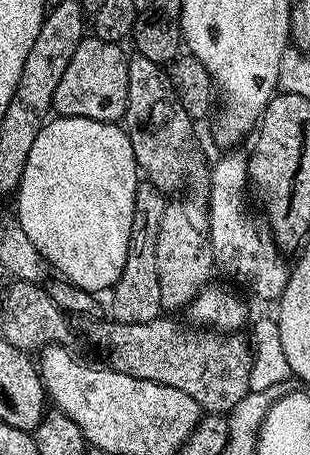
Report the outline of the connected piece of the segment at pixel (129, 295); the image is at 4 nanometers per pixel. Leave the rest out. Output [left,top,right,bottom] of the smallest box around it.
[111,180,167,323]

